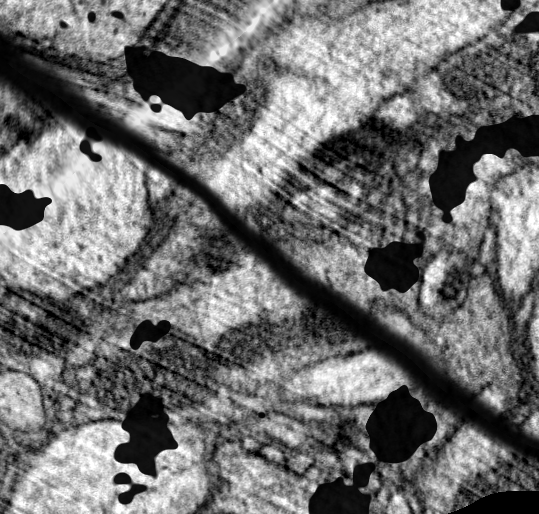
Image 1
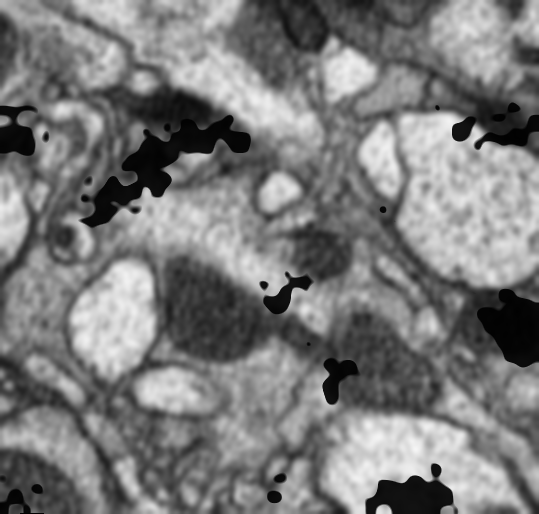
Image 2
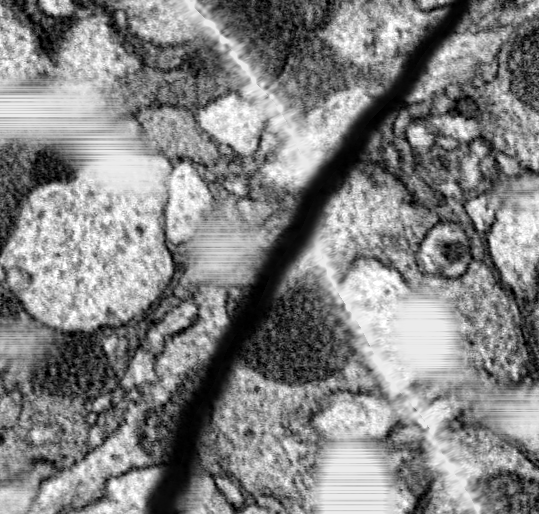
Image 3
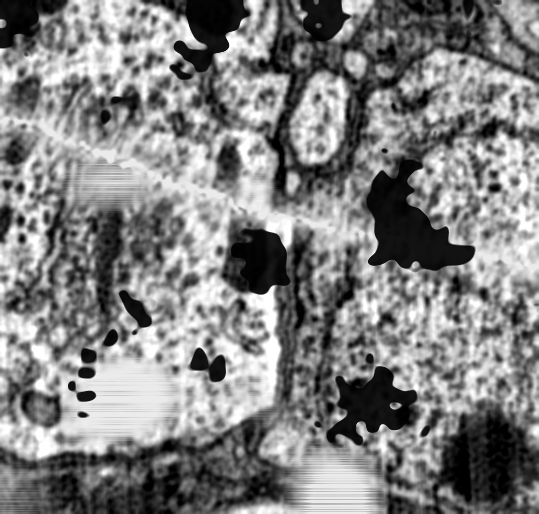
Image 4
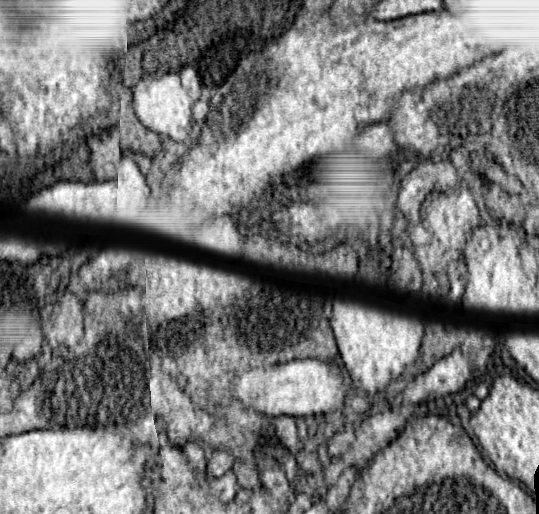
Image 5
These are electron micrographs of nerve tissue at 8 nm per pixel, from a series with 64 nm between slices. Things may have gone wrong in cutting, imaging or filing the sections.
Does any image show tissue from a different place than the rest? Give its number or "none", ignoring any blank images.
4

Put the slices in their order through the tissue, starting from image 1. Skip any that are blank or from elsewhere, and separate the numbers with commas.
1, 5, 2, 3

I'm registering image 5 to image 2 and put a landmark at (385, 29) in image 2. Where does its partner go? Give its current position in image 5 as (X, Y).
(137, 53)

